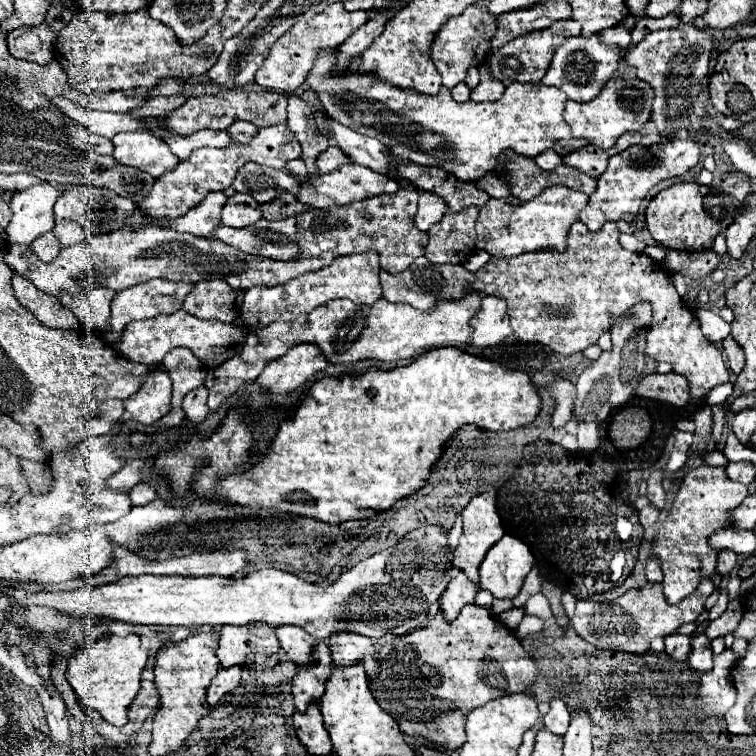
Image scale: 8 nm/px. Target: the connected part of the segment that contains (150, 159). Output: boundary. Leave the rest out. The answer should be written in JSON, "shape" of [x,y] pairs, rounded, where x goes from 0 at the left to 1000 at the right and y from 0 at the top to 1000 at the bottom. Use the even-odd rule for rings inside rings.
{"shape":[[[160,175],[149,183],[149,190],[149,209],[157,217],[197,228],[202,235],[210,235],[237,217],[224,193],[213,183],[194,175]]]}

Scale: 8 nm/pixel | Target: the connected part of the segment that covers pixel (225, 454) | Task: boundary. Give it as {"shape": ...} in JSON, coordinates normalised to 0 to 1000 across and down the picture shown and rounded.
{"shape":[[[575,460],[575,463],[567,463],[567,466],[557,468],[557,474],[546,476],[541,484],[530,484],[530,487],[522,487],[522,489],[515,489],[515,492],[509,492],[509,489],[488,489],[480,497],[454,497],[454,500],[425,500],[425,503],[419,503],[411,511],[411,516],[403,521],[401,534],[382,550],[382,556],[377,556],[372,561],[372,566],[369,566],[369,571],[366,571],[366,577],[364,577],[364,582],[361,582],[361,587],[356,593],[356,598],[351,601],[351,608],[340,611],[337,616],[332,616],[327,611],[332,606],[332,587],[335,587],[332,566],[321,558],[324,542],[321,540],[319,542],[313,540],[313,542],[306,542],[300,548],[300,553],[292,558],[292,563],[287,566],[287,571],[279,579],[269,582],[263,577],[253,577],[250,585],[229,587],[231,593],[226,593],[224,598],[218,598],[218,601],[213,601],[208,606],[205,624],[221,627],[226,632],[229,651],[237,653],[237,656],[245,653],[247,648],[255,648],[269,661],[276,661],[276,659],[300,659],[308,667],[327,669],[327,672],[335,672],[335,675],[343,675],[343,672],[364,672],[364,675],[388,677],[388,680],[417,685],[417,688],[435,690],[435,693],[451,693],[451,690],[459,690],[459,688],[480,688],[480,685],[488,685],[493,680],[509,677],[525,661],[538,659],[538,656],[549,653],[552,648],[557,648],[565,640],[565,632],[567,632],[570,619],[586,603],[586,595],[589,595],[591,585],[599,579],[599,574],[612,561],[631,561],[639,569],[681,569],[681,566],[689,566],[689,563],[702,561],[710,553],[713,542],[716,542],[713,519],[705,511],[702,500],[692,489],[671,487],[665,481],[657,481],[657,479],[649,479],[649,476],[642,476],[642,474],[618,468],[618,466],[607,463],[607,460]]]}

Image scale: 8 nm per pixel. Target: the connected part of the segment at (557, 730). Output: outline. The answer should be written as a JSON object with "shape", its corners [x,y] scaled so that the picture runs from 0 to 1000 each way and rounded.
{"shape":[[[739,923],[729,926],[726,942],[721,942],[718,955],[721,955],[721,966],[726,966],[726,968],[731,968],[737,974],[747,974],[750,960],[753,960],[753,939],[750,939],[750,934]]]}

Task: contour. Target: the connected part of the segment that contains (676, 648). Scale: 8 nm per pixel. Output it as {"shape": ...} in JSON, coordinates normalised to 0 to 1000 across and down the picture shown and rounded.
{"shape":[[[888,839],[880,844],[880,862],[896,873],[903,876],[909,873],[909,865],[914,862],[914,844],[903,841],[903,839]]]}

